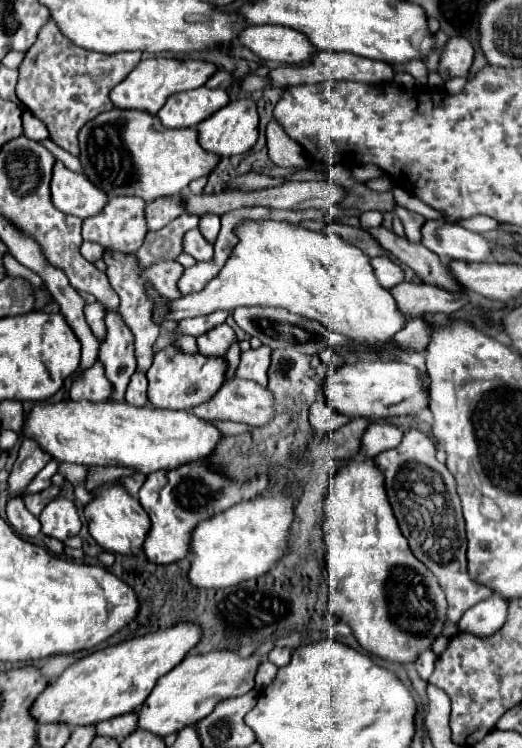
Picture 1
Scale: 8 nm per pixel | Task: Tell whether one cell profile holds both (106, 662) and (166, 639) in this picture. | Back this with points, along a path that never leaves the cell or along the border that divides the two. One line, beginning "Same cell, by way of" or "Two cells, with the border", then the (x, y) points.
Same cell, by way of (124, 648)

